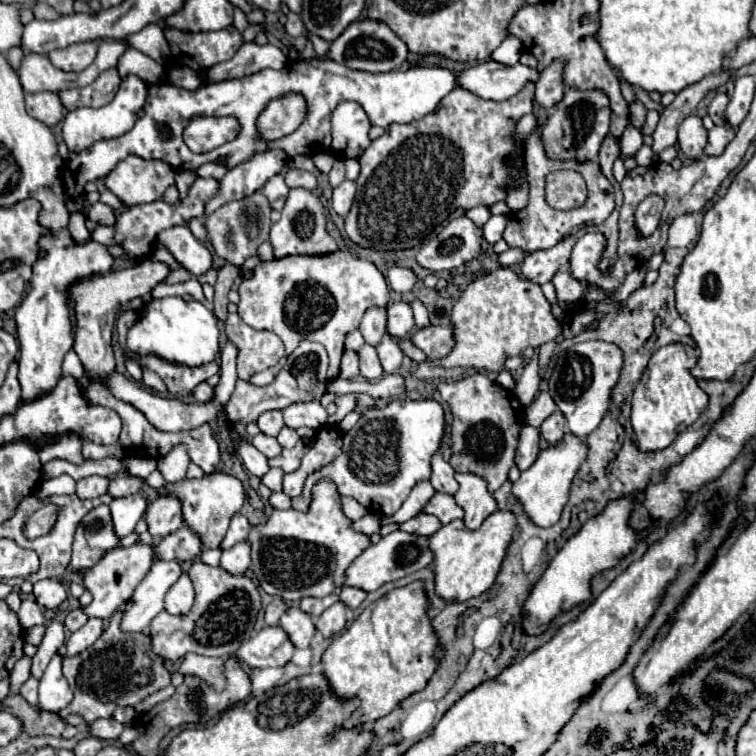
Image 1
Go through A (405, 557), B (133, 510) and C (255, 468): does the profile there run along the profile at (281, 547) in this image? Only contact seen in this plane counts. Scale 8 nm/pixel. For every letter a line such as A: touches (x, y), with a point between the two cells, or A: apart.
A: touches (350, 564)
B: apart
C: apart

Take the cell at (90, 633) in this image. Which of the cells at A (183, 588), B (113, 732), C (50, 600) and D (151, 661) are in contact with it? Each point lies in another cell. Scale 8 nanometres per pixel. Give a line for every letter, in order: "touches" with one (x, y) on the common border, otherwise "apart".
A: apart
B: apart
C: apart
D: touches (85, 649)

